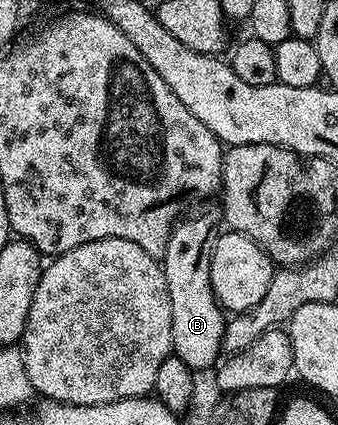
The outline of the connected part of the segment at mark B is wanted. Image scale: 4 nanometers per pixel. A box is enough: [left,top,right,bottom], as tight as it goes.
[162,210,225,372]

